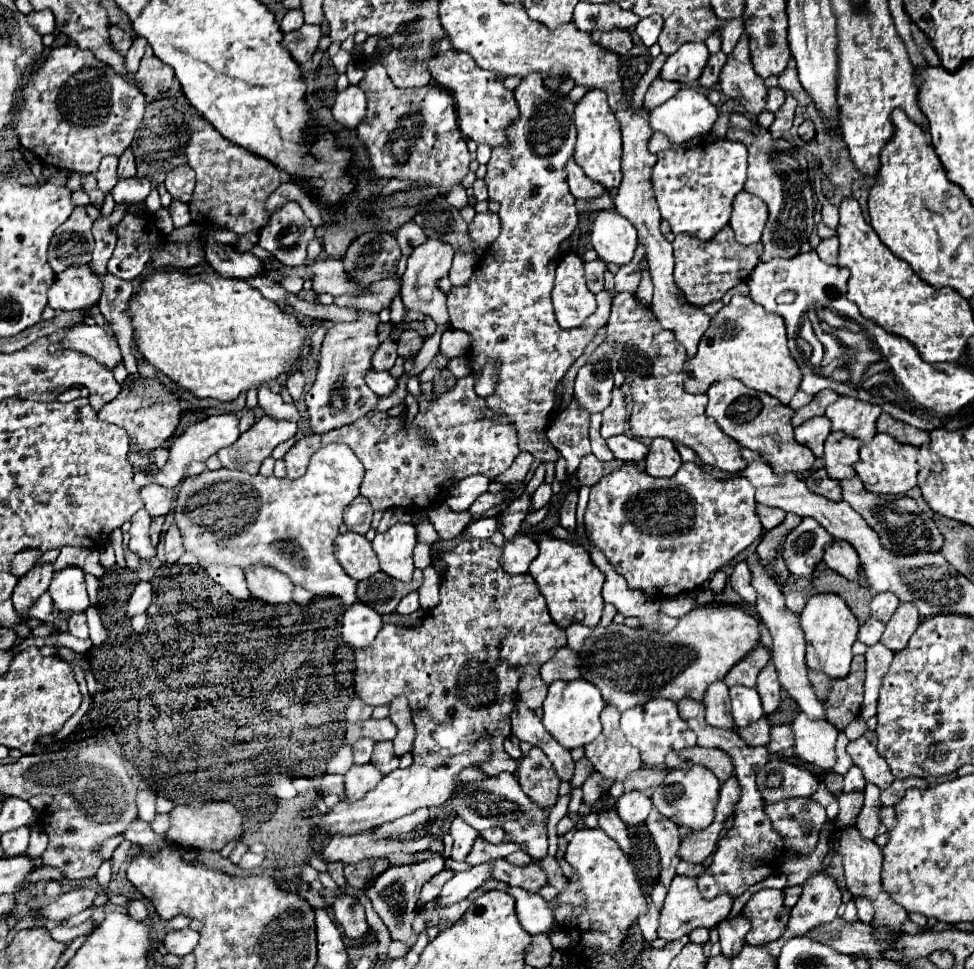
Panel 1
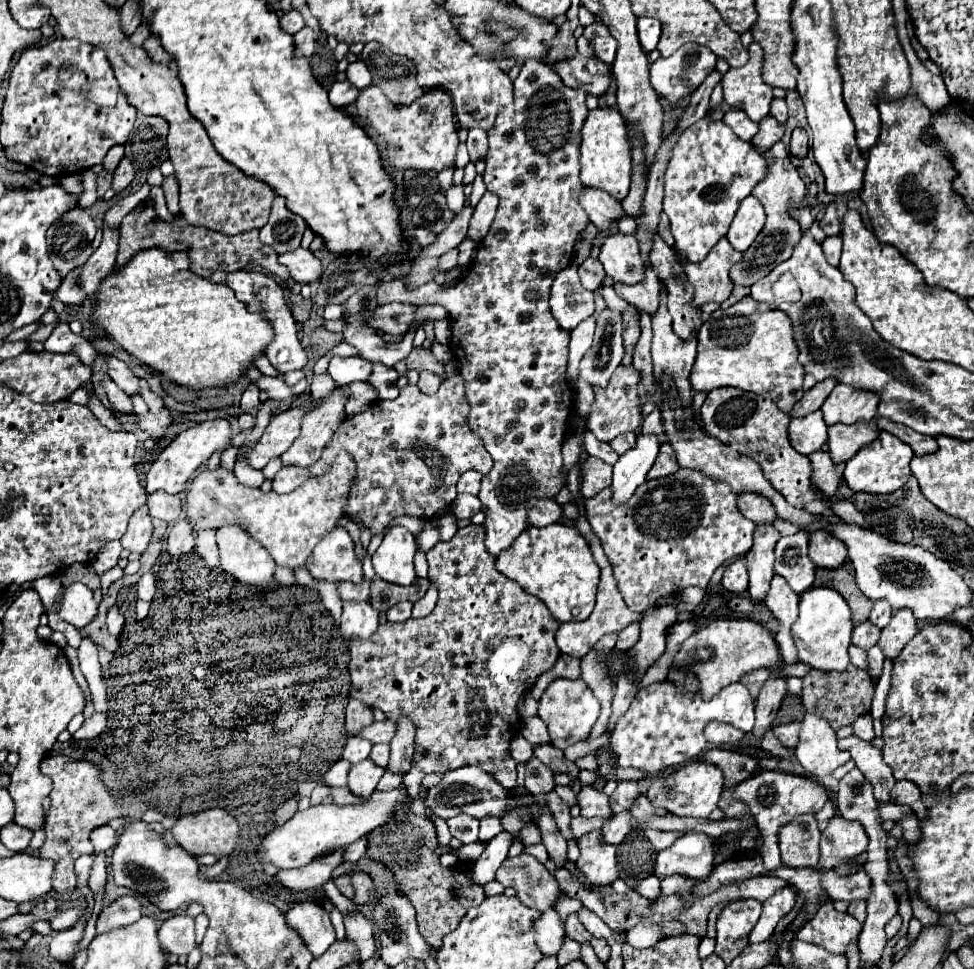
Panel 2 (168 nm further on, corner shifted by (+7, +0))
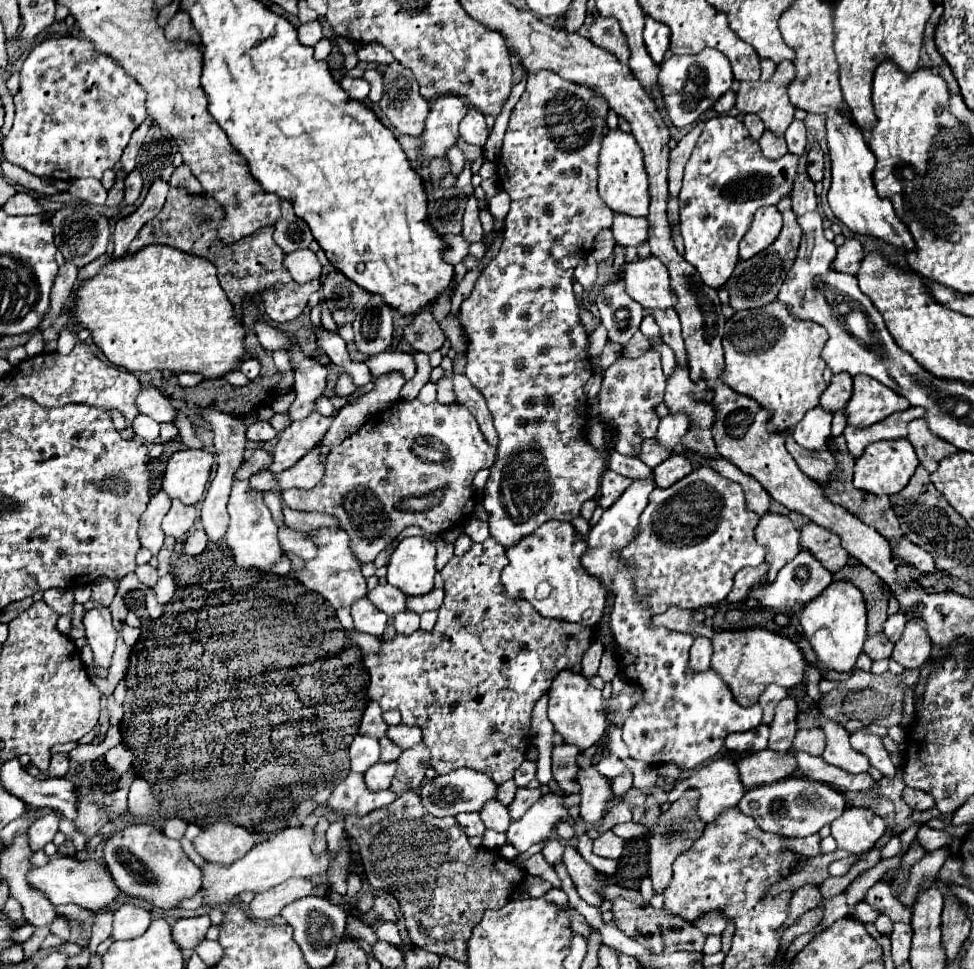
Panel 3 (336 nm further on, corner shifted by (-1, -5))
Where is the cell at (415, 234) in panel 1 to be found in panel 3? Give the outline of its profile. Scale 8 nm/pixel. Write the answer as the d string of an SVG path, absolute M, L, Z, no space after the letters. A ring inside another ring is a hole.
M447 234L445 240L449 244L449 250L443 254L443 258L449 260L449 264L459 264L469 254L469 242L461 234Z

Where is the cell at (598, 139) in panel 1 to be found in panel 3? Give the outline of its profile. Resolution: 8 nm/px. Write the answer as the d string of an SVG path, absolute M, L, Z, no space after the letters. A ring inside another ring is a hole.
M609 130L601 142L599 154L599 196L615 214L647 216L649 214L649 180L643 164L643 150L637 140L623 130Z

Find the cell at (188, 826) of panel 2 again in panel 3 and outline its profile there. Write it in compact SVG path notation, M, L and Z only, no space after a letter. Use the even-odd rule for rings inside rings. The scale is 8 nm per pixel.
M215 822L213 826L201 830L201 834L193 840L193 846L207 862L231 864L243 858L255 846L255 840L245 828L229 822Z

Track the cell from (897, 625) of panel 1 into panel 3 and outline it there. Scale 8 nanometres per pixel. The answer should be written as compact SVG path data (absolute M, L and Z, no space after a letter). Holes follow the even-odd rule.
M909 620L901 642L895 644L891 658L903 668L921 668L931 656L931 646L933 644L929 634L925 634L925 626L921 626L921 622Z

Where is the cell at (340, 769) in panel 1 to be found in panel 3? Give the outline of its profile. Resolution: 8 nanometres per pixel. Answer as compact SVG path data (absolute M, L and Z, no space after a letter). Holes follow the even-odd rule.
M351 772L345 780L341 780L335 788L331 798L327 800L327 806L335 812L343 812L345 816L355 814L355 816L365 816L377 808L389 806L397 796L389 790L383 790L381 794L371 794L367 790L365 780L361 774Z

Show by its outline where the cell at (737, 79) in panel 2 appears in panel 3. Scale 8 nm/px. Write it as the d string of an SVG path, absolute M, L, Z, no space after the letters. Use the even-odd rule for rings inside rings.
M781 62L769 82L741 82L735 106L743 114L757 114L767 130L783 136L795 118L795 106L787 96L787 86L793 80L793 62Z

